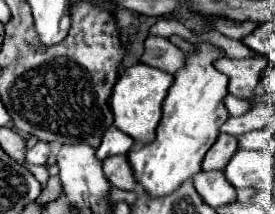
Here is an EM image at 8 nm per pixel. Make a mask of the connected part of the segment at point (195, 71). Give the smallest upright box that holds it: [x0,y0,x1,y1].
[128,44,228,198]

